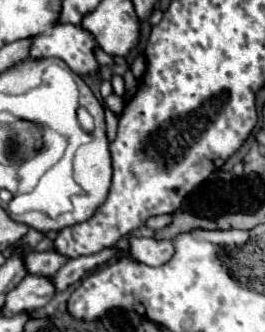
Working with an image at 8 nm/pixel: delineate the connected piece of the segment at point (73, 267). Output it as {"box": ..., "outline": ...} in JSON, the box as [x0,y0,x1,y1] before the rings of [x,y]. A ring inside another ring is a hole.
{"box":[51,249,117,293],"outline":[[[103,249],[95,255],[85,255],[85,257],[77,257],[77,259],[67,259],[67,263],[51,277],[51,283],[55,287],[57,293],[65,291],[69,285],[77,283],[79,279],[83,279],[91,269],[99,267],[101,263],[109,261],[117,251],[115,249]]]}

